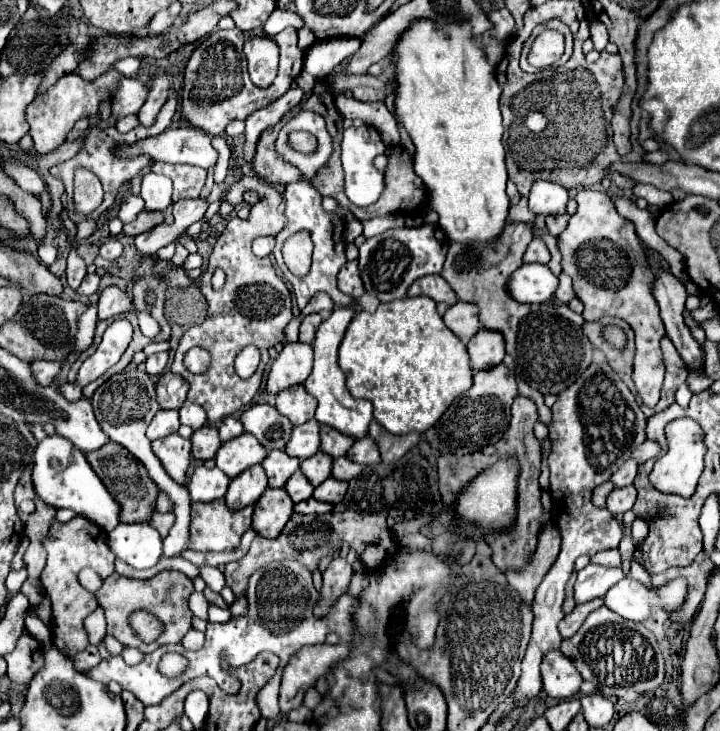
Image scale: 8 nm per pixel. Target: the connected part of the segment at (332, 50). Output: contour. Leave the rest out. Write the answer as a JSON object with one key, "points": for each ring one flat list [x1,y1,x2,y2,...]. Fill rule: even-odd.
{"points":[[352,37,318,41,304,55,304,71,314,79,324,79,342,60,354,54,360,45,361,40]]}

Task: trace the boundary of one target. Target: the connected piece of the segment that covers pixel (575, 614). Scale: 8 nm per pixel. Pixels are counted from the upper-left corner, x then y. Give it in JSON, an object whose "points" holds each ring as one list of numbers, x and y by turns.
{"points":[[602,597,600,599,592,599,592,601,584,603,584,605,576,605,576,609,560,621,560,627,558,627,560,629,560,635,562,637,572,637,580,629,580,625,588,617,588,613,592,613,594,609,598,609,602,605,604,605,604,599]]}

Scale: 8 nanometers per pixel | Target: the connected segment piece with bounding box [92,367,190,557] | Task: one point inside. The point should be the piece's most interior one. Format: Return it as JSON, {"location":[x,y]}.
{"location":[124,406]}

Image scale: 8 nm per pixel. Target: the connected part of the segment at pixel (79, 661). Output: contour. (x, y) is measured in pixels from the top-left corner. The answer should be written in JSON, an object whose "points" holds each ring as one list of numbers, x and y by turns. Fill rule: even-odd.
{"points":[[88,645,86,651,82,651,80,655,76,655,74,665,76,665,76,671,86,673,86,671,90,671,94,665,98,665,100,661,102,661,102,657,100,657,100,653,98,653,98,647]]}

